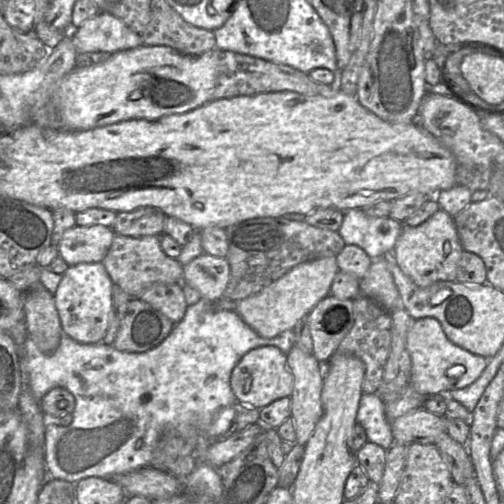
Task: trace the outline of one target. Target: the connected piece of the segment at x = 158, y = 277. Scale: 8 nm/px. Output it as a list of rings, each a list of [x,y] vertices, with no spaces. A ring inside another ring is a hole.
[[[115,234],[101,263],[113,285],[120,287],[131,298],[139,298],[144,290],[154,284],[182,283],[184,266],[163,252],[160,236],[129,237]]]

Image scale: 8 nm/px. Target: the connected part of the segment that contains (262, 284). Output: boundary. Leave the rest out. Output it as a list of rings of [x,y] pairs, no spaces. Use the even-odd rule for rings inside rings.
[[[284,216],[252,218],[225,230],[228,239],[225,258],[230,274],[223,297],[233,301],[257,294],[300,263],[336,256],[345,246],[337,231],[317,228],[305,221],[293,221]]]

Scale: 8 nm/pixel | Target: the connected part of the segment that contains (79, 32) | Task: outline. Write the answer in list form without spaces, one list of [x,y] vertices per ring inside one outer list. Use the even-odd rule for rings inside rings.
[[[99,12],[67,34],[71,34],[78,53],[113,54],[143,45],[140,34],[129,28],[121,19],[106,12]]]

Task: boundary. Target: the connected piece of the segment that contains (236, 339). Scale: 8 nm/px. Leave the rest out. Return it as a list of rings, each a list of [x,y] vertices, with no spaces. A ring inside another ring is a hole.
[[[201,298],[196,304],[187,306],[183,319],[175,324],[171,333],[159,345],[143,353],[122,352],[115,349],[112,345],[107,345],[102,341],[94,344],[79,343],[62,332],[60,343],[56,351],[51,355],[46,355],[38,349],[37,345],[31,338],[26,338],[21,347],[21,357],[23,358],[23,364],[27,372],[28,384],[35,401],[39,404],[43,396],[54,387],[67,389],[75,398],[75,408],[72,413],[72,422],[68,426],[60,426],[49,419],[45,424],[44,457],[48,477],[76,484],[79,480],[87,477],[114,479],[116,476],[123,473],[149,466],[153,451],[162,433],[166,429],[176,427],[180,424],[189,423],[195,425],[202,435],[207,437],[207,431],[213,425],[214,421],[216,421],[220,410],[237,402],[230,386],[230,376],[233,368],[240,359],[248,351],[261,346],[275,346],[287,355],[295,344],[293,340],[293,330],[291,333],[282,333],[273,338],[263,338],[250,328],[236,311],[216,311],[213,309],[213,302],[215,301],[209,301],[205,298]]]

